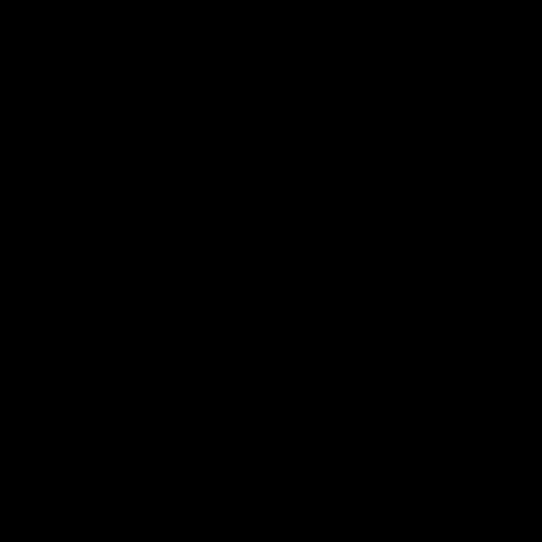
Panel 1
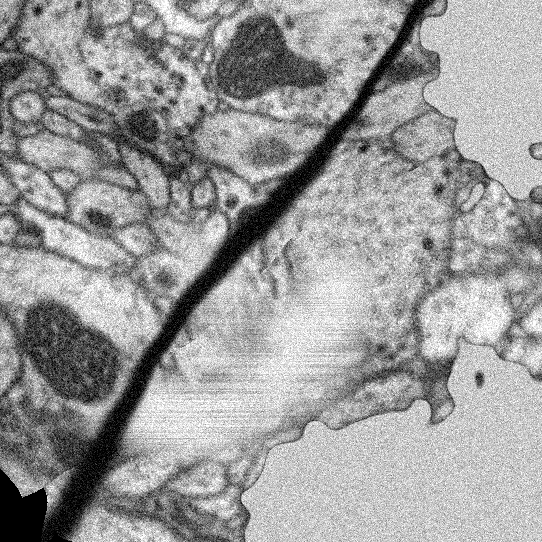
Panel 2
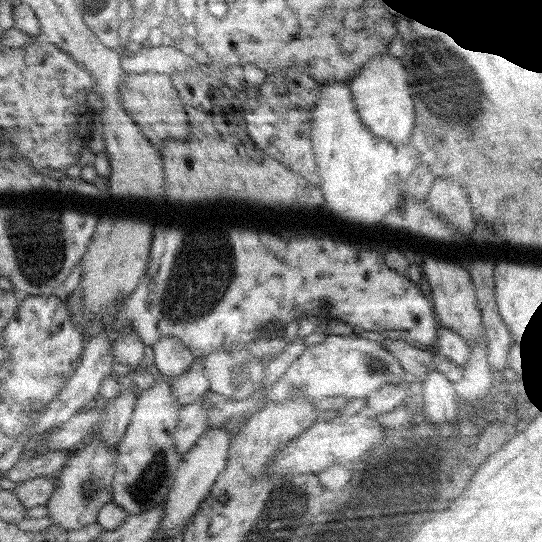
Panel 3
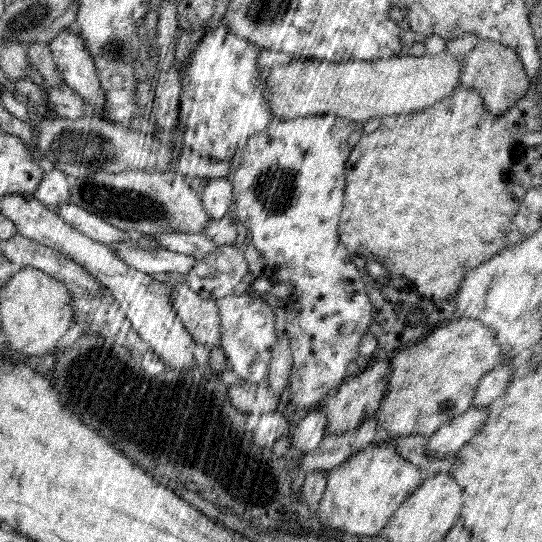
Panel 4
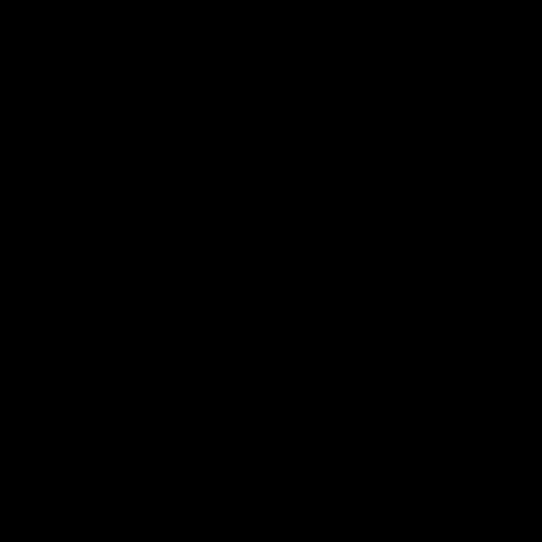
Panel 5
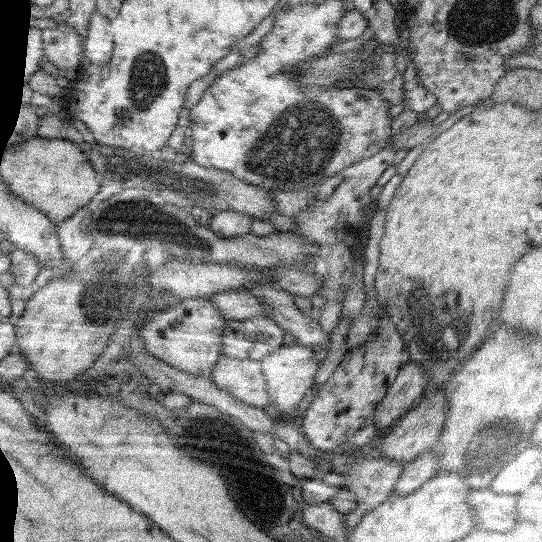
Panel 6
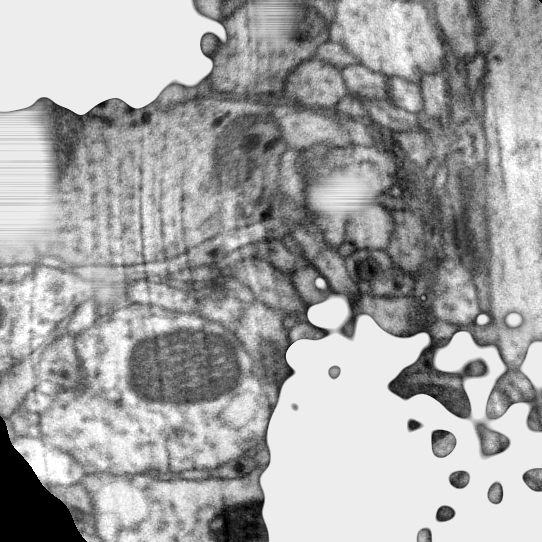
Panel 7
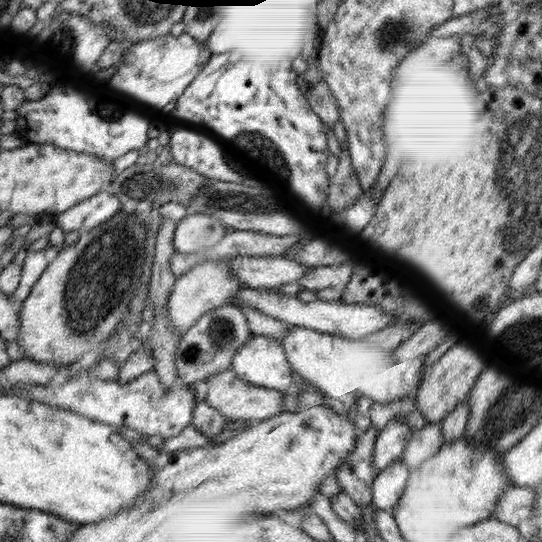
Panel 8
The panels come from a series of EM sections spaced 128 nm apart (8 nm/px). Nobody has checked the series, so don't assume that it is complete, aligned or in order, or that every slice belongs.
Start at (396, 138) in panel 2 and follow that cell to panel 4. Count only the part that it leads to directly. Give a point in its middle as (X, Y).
(497, 74)

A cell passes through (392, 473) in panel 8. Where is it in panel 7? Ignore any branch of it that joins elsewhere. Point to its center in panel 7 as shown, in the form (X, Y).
(407, 94)

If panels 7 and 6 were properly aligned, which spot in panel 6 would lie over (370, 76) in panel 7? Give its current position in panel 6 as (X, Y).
(395, 480)

